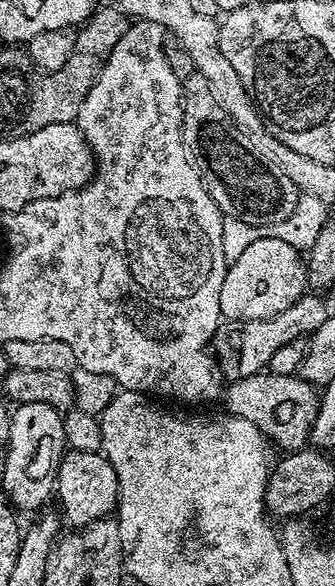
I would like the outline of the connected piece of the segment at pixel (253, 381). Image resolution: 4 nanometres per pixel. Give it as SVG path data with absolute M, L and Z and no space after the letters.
M262 373L232 380L224 388L224 403L228 414L251 421L251 425L258 427L270 444L278 443L282 452L292 453L302 450L310 442L319 406L319 391L297 375Z

